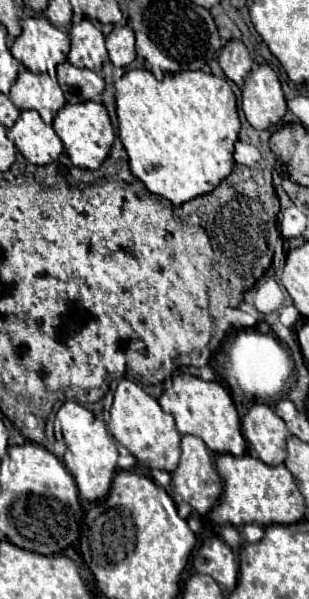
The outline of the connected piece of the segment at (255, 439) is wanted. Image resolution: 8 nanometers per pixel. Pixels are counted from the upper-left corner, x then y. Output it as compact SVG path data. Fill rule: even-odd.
M262 403L250 407L242 417L242 431L258 459L266 465L282 465L286 459L286 423Z

